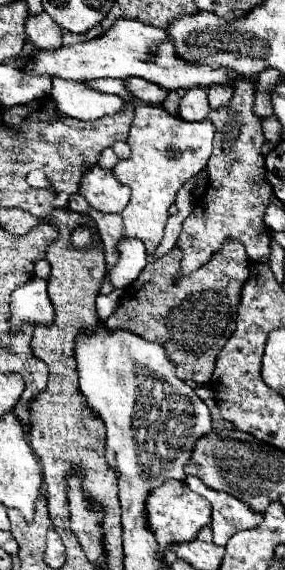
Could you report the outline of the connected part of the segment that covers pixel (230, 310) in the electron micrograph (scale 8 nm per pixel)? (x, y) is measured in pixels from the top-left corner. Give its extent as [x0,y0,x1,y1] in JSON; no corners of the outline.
[105,240,249,384]

